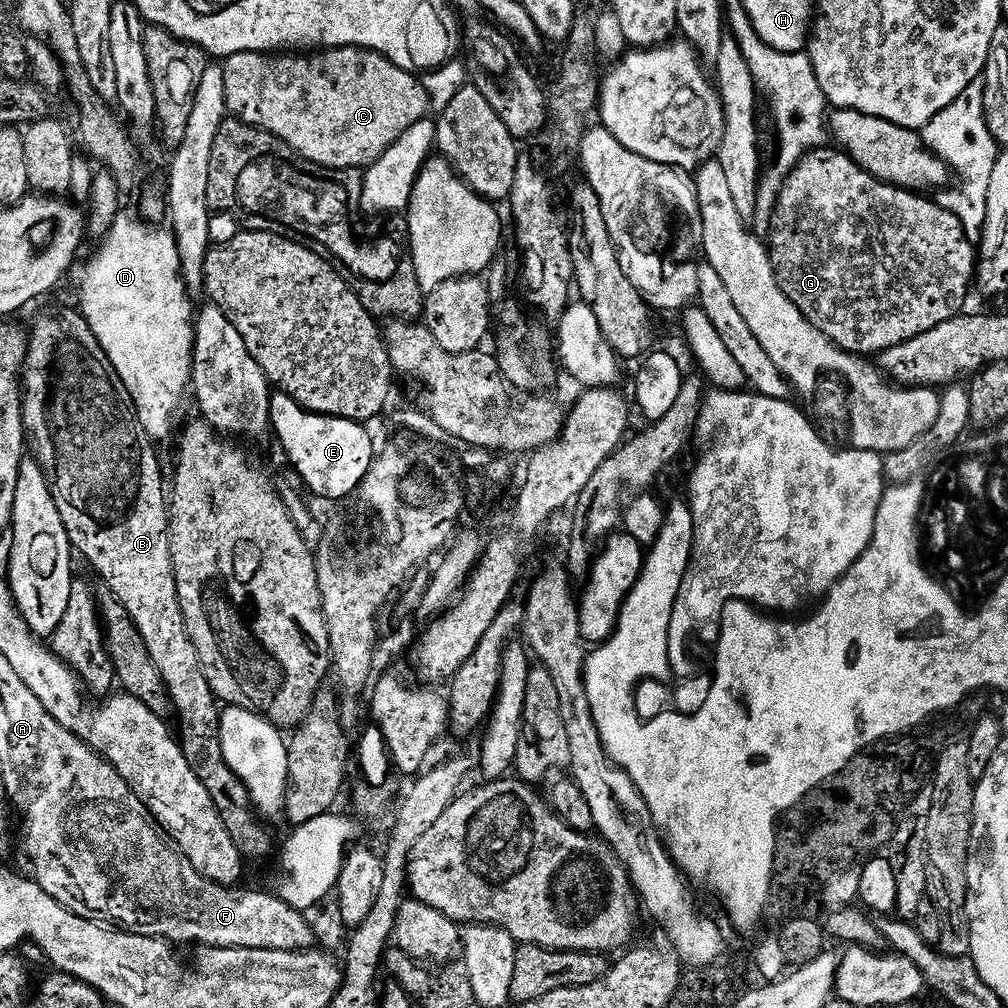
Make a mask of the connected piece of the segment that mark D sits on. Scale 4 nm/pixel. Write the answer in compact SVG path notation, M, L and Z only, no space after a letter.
M127 214L117 216L105 233L106 240L80 274L78 306L103 352L122 378L140 424L153 441L161 442L171 434L172 420L191 383L194 308L192 312L191 297L182 278L177 242L172 232L134 218Z

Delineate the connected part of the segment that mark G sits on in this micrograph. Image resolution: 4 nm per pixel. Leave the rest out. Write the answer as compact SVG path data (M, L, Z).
M832 146L813 148L811 152L805 152L803 158L796 163L796 167L785 178L784 185L778 189L770 227L767 229L769 230L768 236L766 235L768 258L772 263L778 286L782 294L786 294L786 298L790 298L794 306L798 306L798 310L804 317L844 352L865 358L885 352L888 348L898 346L902 342L918 338L923 332L934 330L934 326L946 322L963 309L960 307L963 306L964 299L968 296L968 287L971 289L974 284L978 259L977 249L973 241L969 240L967 234L964 233L964 227L959 218L950 210L942 207L939 202L932 201L931 204L924 196L927 195L917 194L906 188L897 188L894 184L885 184L883 180L871 176L865 168L859 168L843 151Z

